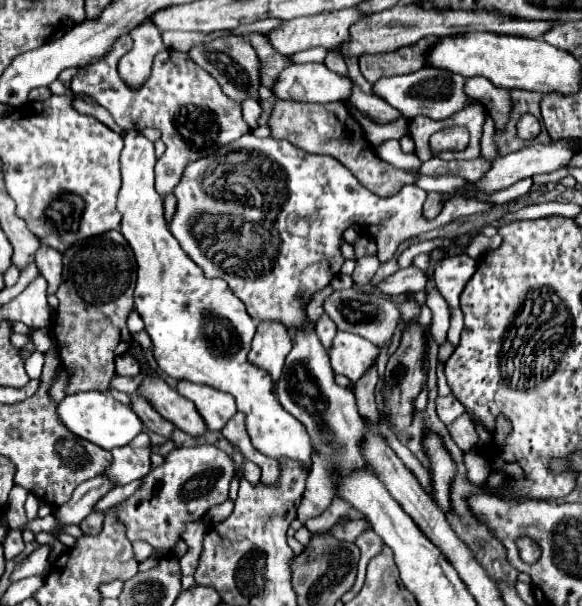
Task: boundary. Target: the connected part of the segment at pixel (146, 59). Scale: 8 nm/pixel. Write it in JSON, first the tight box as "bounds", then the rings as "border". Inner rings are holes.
{"bounds":[119,20,167,90],"border":[[[147,20],[131,30],[131,38],[135,44],[133,50],[119,60],[119,76],[131,90],[137,90],[151,76],[155,56],[167,48],[161,40],[161,32],[153,24],[147,24]]]}

